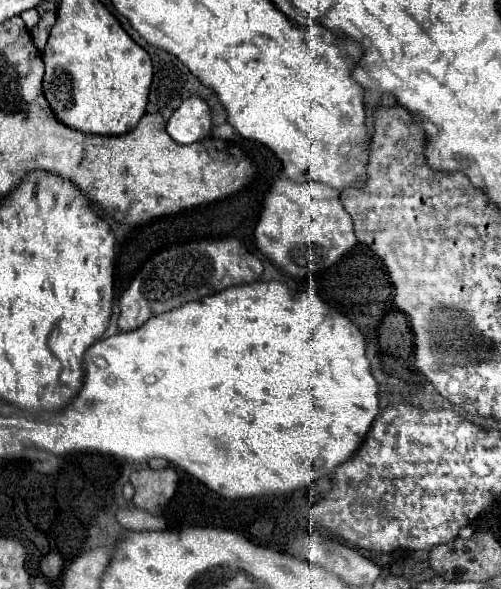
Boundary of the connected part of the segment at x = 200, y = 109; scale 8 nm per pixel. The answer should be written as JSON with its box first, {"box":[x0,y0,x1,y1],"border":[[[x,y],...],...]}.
{"box":[166,96,212,144],"border":[[[190,96],[178,110],[174,110],[166,130],[180,144],[204,140],[212,132],[212,110],[208,102],[204,98]]]}

